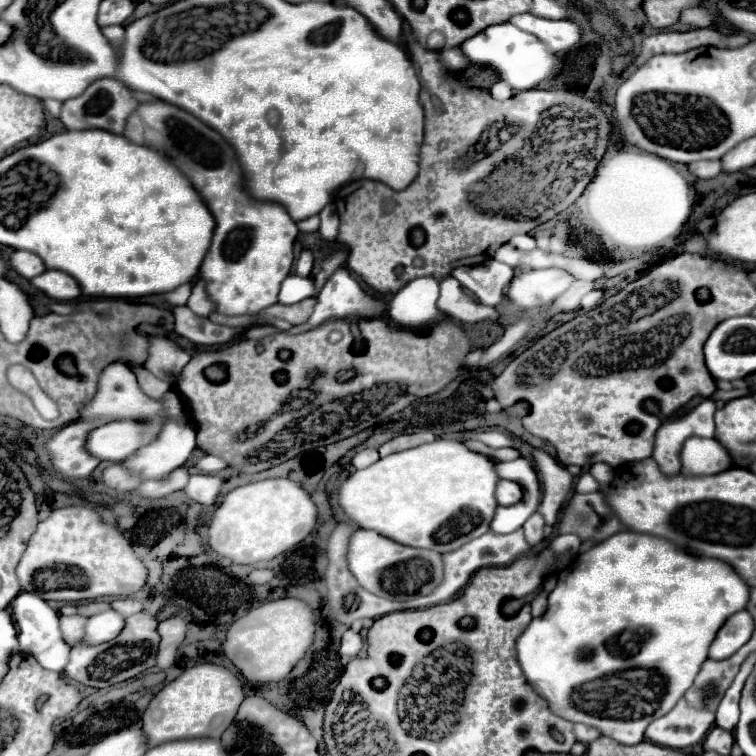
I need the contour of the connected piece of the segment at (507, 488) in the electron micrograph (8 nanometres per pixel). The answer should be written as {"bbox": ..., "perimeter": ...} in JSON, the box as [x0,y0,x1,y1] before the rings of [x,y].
{"bbox":[496,480,522,506],"perimeter":[[[500,480],[496,486],[496,500],[500,506],[510,506],[522,498],[522,488],[512,480]]]}

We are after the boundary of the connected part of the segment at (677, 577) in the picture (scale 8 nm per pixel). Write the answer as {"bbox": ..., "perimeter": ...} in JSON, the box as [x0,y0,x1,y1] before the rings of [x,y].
{"bbox":[516,532,748,746],"perimeter":[[[618,532],[610,538],[606,538],[604,542],[592,546],[588,552],[580,554],[570,569],[559,573],[558,584],[548,596],[546,614],[540,618],[534,618],[528,624],[528,628],[520,634],[520,638],[516,640],[520,668],[522,668],[528,684],[534,688],[534,692],[538,696],[542,696],[548,702],[548,708],[556,716],[560,716],[568,722],[574,722],[574,724],[580,722],[580,724],[592,726],[592,728],[600,730],[602,736],[608,736],[620,744],[628,744],[628,746],[640,744],[644,740],[646,726],[652,720],[664,716],[668,710],[672,710],[672,706],[692,686],[694,676],[698,674],[702,662],[708,658],[708,646],[710,646],[712,638],[716,636],[716,632],[720,630],[720,626],[726,622],[728,616],[744,610],[746,602],[748,602],[748,586],[738,578],[738,574],[728,564],[722,564],[720,560],[714,560],[714,558],[692,556],[664,538],[636,534],[636,532]]]}

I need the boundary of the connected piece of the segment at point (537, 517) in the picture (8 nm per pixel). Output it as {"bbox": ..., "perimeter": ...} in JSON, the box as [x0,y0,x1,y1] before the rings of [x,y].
{"bbox":[524,512,544,546],"perimeter":[[[534,512],[526,522],[524,522],[524,534],[526,540],[530,542],[530,546],[536,546],[544,540],[544,518],[540,512]]]}

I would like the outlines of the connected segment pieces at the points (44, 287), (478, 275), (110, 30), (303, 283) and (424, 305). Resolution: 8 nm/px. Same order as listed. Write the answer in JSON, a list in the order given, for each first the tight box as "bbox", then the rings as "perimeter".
[{"bbox":[30,270,80,302],"perimeter":[[[46,270],[40,276],[32,278],[30,284],[44,292],[48,298],[58,302],[72,302],[80,298],[80,288],[72,276],[60,270]]]},{"bbox":[452,260,514,306],"perimeter":[[[488,260],[476,266],[460,266],[452,272],[452,276],[468,288],[482,304],[498,306],[504,300],[504,286],[510,282],[514,272],[508,272],[506,264],[498,260]]]},{"bbox":[100,26,124,44],"perimeter":[[[108,26],[108,28],[100,28],[100,30],[110,40],[110,44],[120,44],[124,40],[124,28],[122,26]]]},{"bbox":[278,274,314,304],"perimeter":[[[290,274],[284,282],[282,282],[282,288],[280,288],[280,294],[278,294],[278,302],[280,304],[296,304],[304,298],[310,298],[314,296],[314,280],[312,278],[302,278],[298,274]]]},{"bbox":[388,276,446,330],"perimeter":[[[424,276],[408,282],[402,290],[398,290],[388,302],[388,318],[408,330],[430,328],[446,316],[436,306],[438,300],[438,280]]]}]

